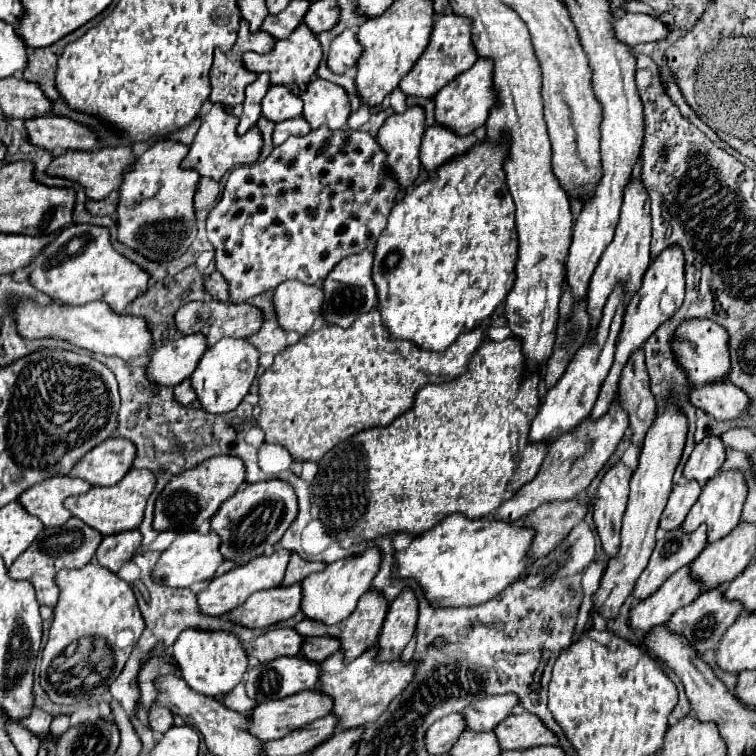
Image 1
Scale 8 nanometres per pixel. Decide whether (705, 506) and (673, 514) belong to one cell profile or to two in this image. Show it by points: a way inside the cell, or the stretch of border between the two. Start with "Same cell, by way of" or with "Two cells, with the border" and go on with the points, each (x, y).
Two cells, with the border (682, 526), (690, 509), (701, 495), (701, 486)

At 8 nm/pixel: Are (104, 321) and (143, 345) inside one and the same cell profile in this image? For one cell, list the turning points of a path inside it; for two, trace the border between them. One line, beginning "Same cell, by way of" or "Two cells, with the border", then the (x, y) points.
Same cell, by way of (112, 336)

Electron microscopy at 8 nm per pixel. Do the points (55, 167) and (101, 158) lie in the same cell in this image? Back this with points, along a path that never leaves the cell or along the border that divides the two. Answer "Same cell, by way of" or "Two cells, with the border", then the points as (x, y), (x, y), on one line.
Same cell, by way of (84, 165)

